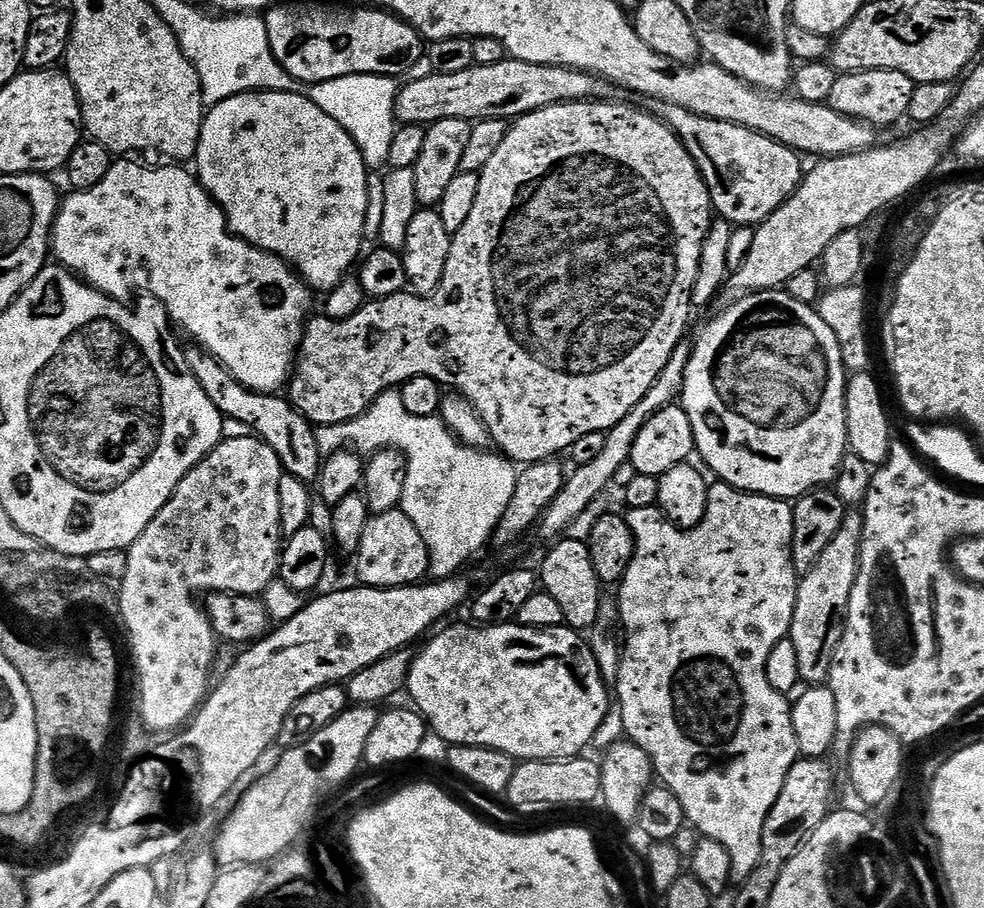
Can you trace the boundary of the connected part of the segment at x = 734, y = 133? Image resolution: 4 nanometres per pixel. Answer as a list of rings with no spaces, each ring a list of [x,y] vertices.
[[[652,100],[651,111],[671,128],[694,158],[710,190],[715,215],[733,226],[755,226],[789,200],[802,179],[801,153],[749,128],[706,118],[682,106]]]

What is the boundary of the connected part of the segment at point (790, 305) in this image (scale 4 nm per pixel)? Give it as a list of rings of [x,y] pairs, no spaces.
[[[769,290],[767,292],[751,292],[750,295],[744,296],[741,300],[733,300],[727,305],[725,312],[720,312],[704,329],[700,332],[700,337],[694,340],[692,344],[692,353],[690,354],[690,362],[686,366],[686,378],[684,379],[684,391],[682,393],[682,407],[684,412],[690,418],[690,426],[694,430],[694,438],[696,439],[695,451],[702,454],[702,458],[706,458],[706,462],[710,462],[710,466],[714,469],[717,477],[725,484],[731,484],[732,487],[740,489],[742,492],[755,492],[758,496],[773,496],[775,500],[787,500],[795,502],[800,497],[805,496],[808,492],[814,492],[818,488],[831,485],[836,479],[836,471],[842,462],[845,452],[849,451],[848,447],[848,431],[846,430],[846,369],[842,360],[842,350],[839,348],[838,338],[834,331],[830,330],[826,322],[819,316],[817,309],[806,302],[798,302],[798,298],[790,298],[787,290]]]

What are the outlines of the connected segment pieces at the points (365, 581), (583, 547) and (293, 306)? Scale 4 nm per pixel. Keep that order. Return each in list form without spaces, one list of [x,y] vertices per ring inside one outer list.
[[[400,508],[386,514],[369,515],[366,530],[362,534],[362,546],[354,553],[359,583],[370,588],[401,588],[407,584],[419,584],[429,575],[428,551],[418,526]]]
[[[560,538],[549,548],[552,549],[545,554],[544,561],[541,562],[540,568],[538,567],[539,587],[548,592],[554,602],[558,602],[567,627],[577,630],[592,627],[595,629],[600,618],[602,585],[594,570],[594,561],[590,559],[587,543]]]
[[[124,158],[121,162],[113,163],[110,174],[98,182],[90,190],[81,192],[69,191],[69,196],[63,197],[60,210],[56,214],[56,223],[52,225],[52,243],[50,252],[56,256],[61,265],[70,272],[75,272],[77,276],[86,284],[91,284],[99,292],[105,292],[107,296],[113,296],[115,300],[123,301],[128,288],[148,288],[152,296],[157,296],[159,303],[168,312],[168,318],[181,333],[188,332],[188,336],[204,351],[209,352],[242,386],[246,386],[251,392],[266,392],[269,394],[280,394],[285,391],[286,385],[290,380],[290,373],[294,368],[294,361],[300,350],[300,343],[304,337],[304,326],[313,315],[312,296],[313,289],[294,271],[287,260],[272,252],[264,252],[260,248],[255,248],[253,244],[243,240],[242,237],[235,235],[228,226],[228,218],[224,215],[219,204],[216,203],[211,192],[204,187],[203,183],[191,171],[187,172],[184,166],[168,166],[172,168],[143,168],[140,164],[135,164],[135,159]]]

